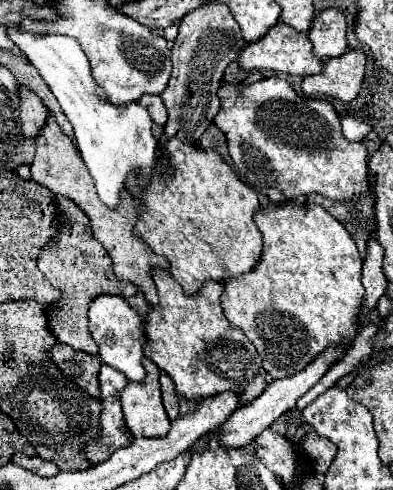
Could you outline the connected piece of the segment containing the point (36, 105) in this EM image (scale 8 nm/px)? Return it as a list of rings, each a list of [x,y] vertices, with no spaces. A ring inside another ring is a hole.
[[[26,87],[20,89],[20,121],[22,121],[22,133],[28,139],[36,139],[36,135],[42,131],[48,119],[48,109],[42,105],[42,101]]]

